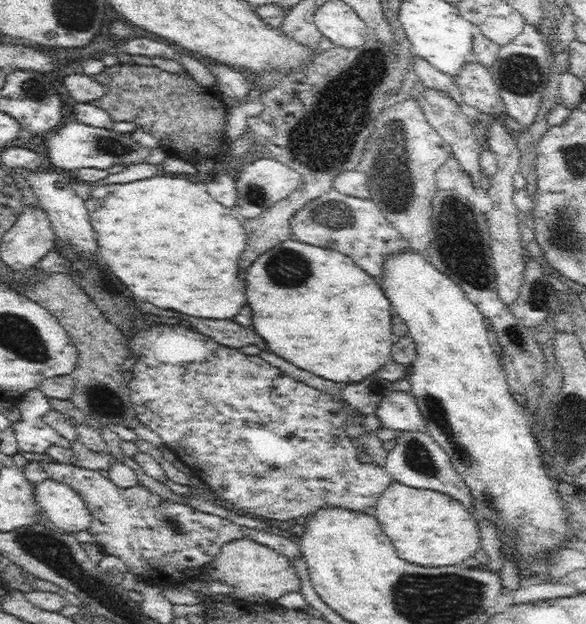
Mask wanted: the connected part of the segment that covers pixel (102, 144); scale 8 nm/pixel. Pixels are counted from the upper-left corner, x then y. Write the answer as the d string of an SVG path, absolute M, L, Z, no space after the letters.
M68 122L57 128L46 140L46 163L63 167L65 171L79 168L97 168L106 170L115 164L137 164L149 162L160 157L159 151L144 147L133 139L131 133L115 132L115 130L93 127L83 122Z

